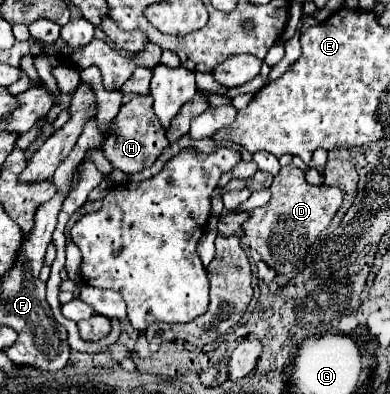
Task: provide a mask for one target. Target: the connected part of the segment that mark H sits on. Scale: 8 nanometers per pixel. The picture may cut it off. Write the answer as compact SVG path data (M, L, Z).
M135 95L131 101L121 105L117 117L111 121L111 133L103 145L103 153L115 169L123 173L139 173L145 167L151 167L167 145L165 129L153 113L151 95Z

